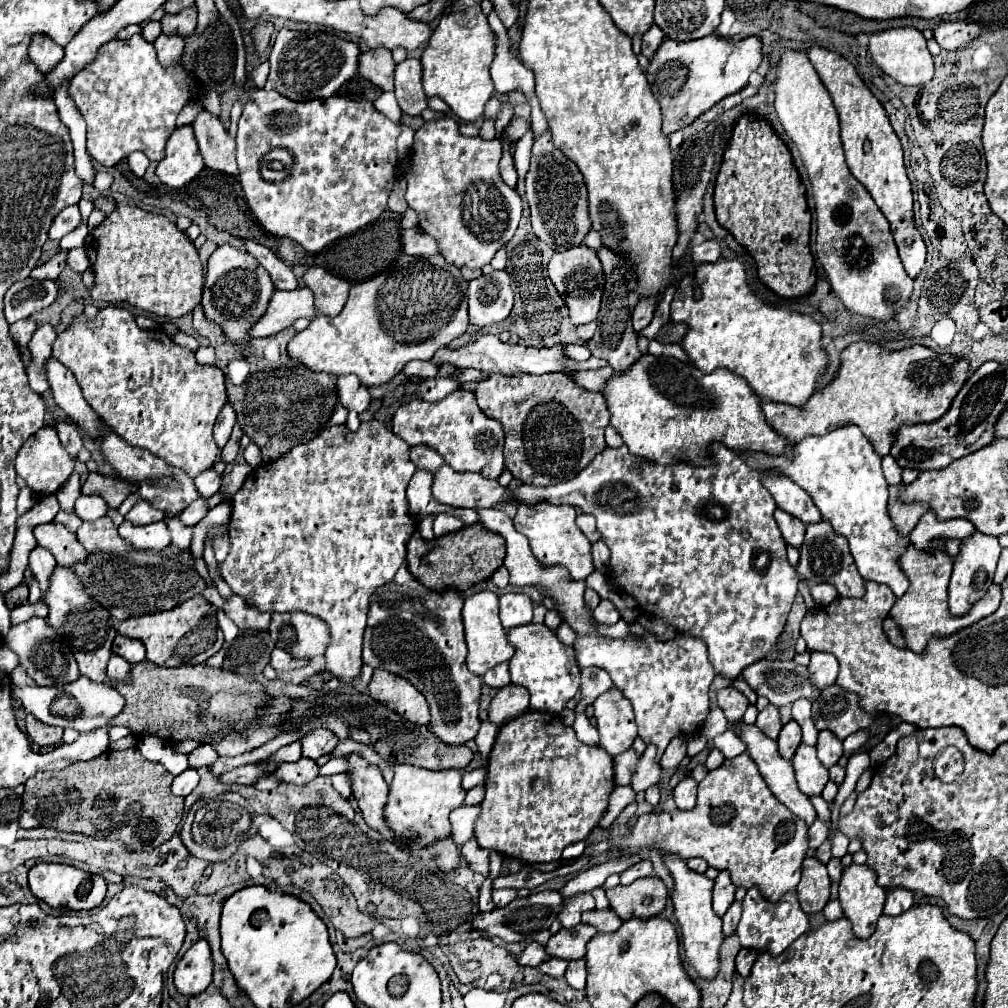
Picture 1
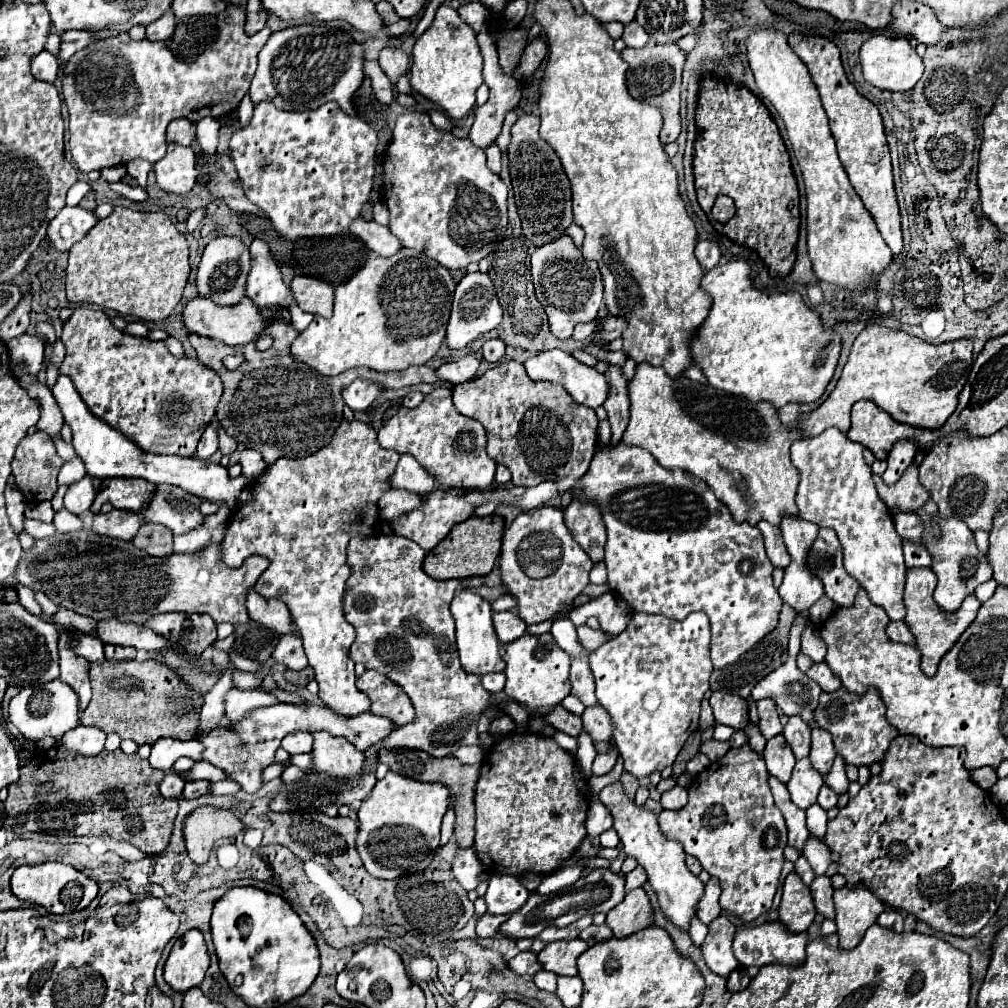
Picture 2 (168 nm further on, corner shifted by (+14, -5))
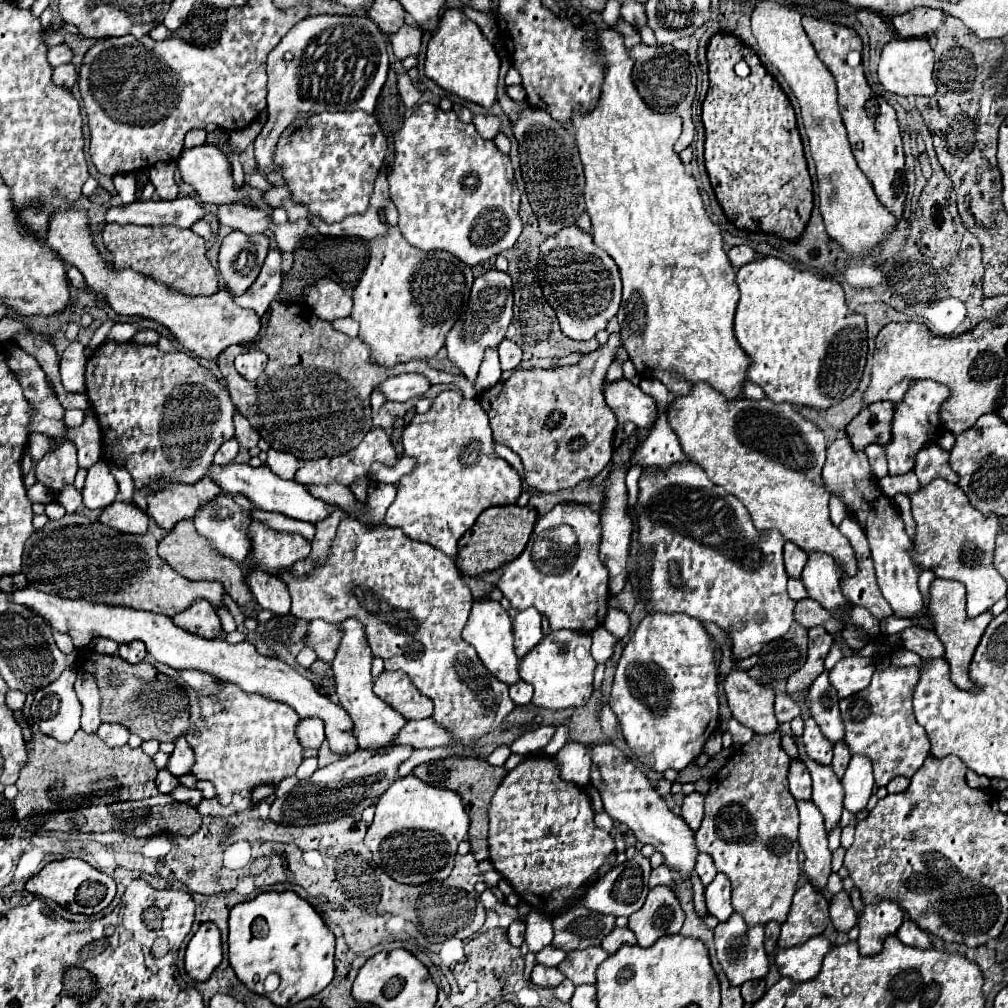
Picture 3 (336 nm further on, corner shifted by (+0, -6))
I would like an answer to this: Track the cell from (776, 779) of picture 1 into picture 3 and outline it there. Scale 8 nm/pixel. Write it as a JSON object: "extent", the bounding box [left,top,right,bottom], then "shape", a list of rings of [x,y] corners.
{"extent":[797,802,831,892],"shape":[[[797,802],[801,814],[799,844],[805,852],[803,874],[819,892],[825,890],[831,874],[831,850],[827,848],[827,832],[823,826],[823,814],[819,814],[813,802]]]}

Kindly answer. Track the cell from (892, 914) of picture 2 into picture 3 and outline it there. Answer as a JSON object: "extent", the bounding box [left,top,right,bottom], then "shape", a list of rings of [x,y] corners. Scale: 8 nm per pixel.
{"extent":[897,920,931,948],"shape":[[[905,920],[903,928],[899,928],[897,938],[907,944],[907,946],[917,946],[917,948],[931,948],[931,938],[927,932],[919,930],[919,926],[915,926],[915,922]]]}

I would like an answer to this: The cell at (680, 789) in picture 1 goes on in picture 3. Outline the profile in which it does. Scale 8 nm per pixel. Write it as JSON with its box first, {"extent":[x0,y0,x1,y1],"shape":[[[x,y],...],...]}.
{"extent":[681,792,703,832],"shape":[[[693,792],[693,794],[685,796],[681,816],[683,816],[683,820],[689,824],[689,828],[693,832],[699,830],[701,820],[703,820],[703,796],[699,792]]]}

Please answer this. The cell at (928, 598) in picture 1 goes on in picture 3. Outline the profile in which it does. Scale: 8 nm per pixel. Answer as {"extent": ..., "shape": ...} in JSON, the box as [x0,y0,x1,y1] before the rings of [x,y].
{"extent":[929,578,993,692],"shape":[[[935,578],[931,584],[931,604],[929,604],[929,618],[935,622],[935,632],[939,640],[945,646],[947,652],[947,662],[951,666],[951,680],[961,688],[961,690],[975,690],[979,692],[981,686],[975,684],[969,678],[969,664],[975,654],[975,648],[987,628],[987,624],[993,620],[991,612],[983,612],[975,618],[969,618],[965,612],[966,590],[963,584],[954,580],[941,580]]]}

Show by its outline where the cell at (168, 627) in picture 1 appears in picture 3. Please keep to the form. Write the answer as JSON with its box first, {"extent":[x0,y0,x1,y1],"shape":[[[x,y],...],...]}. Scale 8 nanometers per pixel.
{"extent":[173,600,221,638],"shape":[[[207,600],[193,602],[187,610],[173,616],[173,622],[201,638],[215,638],[215,630],[221,630],[219,616]]]}

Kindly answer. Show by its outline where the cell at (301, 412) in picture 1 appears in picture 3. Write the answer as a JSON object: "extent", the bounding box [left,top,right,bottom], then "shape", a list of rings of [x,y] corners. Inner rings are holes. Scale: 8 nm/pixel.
{"extent":[217,300,475,460],"shape":[[[279,300],[271,302],[271,318],[267,322],[265,336],[259,338],[251,346],[229,346],[227,350],[223,350],[223,356],[219,356],[217,366],[223,374],[223,378],[227,380],[227,388],[229,388],[229,394],[231,394],[231,400],[233,400],[237,412],[241,412],[251,422],[251,426],[271,444],[271,448],[289,452],[299,460],[341,456],[341,454],[347,454],[349,450],[353,450],[363,440],[363,436],[371,430],[371,422],[373,422],[371,392],[373,392],[373,388],[391,376],[417,372],[417,374],[427,376],[431,380],[431,384],[451,384],[453,382],[455,386],[461,388],[461,392],[465,396],[471,396],[471,398],[475,396],[475,388],[471,386],[471,382],[467,382],[467,378],[433,370],[425,360],[409,360],[409,362],[401,362],[393,368],[379,366],[377,362],[371,360],[369,346],[365,342],[361,342],[359,338],[349,338],[347,334],[335,330],[331,324],[319,322],[319,318],[315,318],[315,314],[311,314],[311,308],[307,304],[283,304]],[[249,348],[263,350],[269,356],[265,372],[255,382],[245,380],[233,366],[235,356]]]}

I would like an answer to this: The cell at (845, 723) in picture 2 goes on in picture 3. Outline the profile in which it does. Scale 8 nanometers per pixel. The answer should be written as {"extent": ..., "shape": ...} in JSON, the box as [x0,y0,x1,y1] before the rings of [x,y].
{"extent":[839,666,931,786],"shape":[[[889,666],[877,670],[865,690],[839,700],[841,718],[847,730],[845,742],[851,754],[867,754],[871,758],[877,786],[887,786],[897,776],[911,778],[931,754],[929,738],[913,716],[911,698],[917,686],[915,682],[919,682],[917,666]]]}

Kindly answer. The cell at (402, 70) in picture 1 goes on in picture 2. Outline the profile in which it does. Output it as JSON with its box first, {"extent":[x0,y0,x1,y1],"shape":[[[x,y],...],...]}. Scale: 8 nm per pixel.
{"extent":[379,47,409,97],"shape":[[[385,47],[385,49],[379,53],[379,65],[381,65],[381,69],[385,71],[385,75],[391,79],[393,95],[397,97],[397,95],[399,95],[399,91],[397,91],[397,79],[409,71],[409,57],[407,57],[401,49],[395,51],[395,49]]]}

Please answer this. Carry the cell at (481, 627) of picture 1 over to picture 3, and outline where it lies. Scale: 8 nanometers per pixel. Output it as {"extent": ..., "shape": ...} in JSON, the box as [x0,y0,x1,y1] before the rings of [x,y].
{"extent":[463,600,521,684],"shape":[[[475,600],[471,608],[471,616],[467,620],[467,626],[463,630],[463,640],[469,642],[475,650],[485,668],[499,678],[505,684],[515,684],[521,680],[519,676],[519,658],[513,650],[513,638],[511,638],[511,618],[507,610],[501,608],[499,602],[493,600]]]}

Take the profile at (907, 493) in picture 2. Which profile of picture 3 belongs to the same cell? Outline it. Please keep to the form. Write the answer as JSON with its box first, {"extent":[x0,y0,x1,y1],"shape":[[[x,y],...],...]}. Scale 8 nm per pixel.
{"extent":[915,444,959,486],"shape":[[[931,444],[919,452],[919,458],[915,460],[915,474],[923,486],[935,478],[945,478],[947,482],[959,480],[957,472],[949,466],[949,452],[937,444]]]}

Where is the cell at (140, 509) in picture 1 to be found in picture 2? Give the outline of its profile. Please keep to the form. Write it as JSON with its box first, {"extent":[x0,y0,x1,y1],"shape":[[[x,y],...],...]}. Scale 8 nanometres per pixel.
{"extent":[93,509,141,541],"shape":[[[113,509],[107,515],[103,515],[103,513],[95,515],[93,531],[99,533],[99,535],[103,535],[103,537],[109,537],[109,539],[131,541],[135,537],[139,525],[141,525],[141,519],[139,519],[137,513]]]}

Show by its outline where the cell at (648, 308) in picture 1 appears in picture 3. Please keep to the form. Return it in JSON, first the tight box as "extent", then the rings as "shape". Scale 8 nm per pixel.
{"extent":[479,334,621,494],"shape":[[[611,334],[609,342],[595,352],[585,354],[577,366],[561,366],[555,370],[513,370],[507,380],[497,382],[493,388],[479,396],[483,410],[489,416],[495,442],[509,446],[517,452],[525,466],[525,482],[545,494],[561,494],[577,488],[583,480],[595,478],[613,456],[613,432],[617,426],[615,414],[603,398],[603,372],[607,372],[613,354],[621,346],[619,334]]]}

